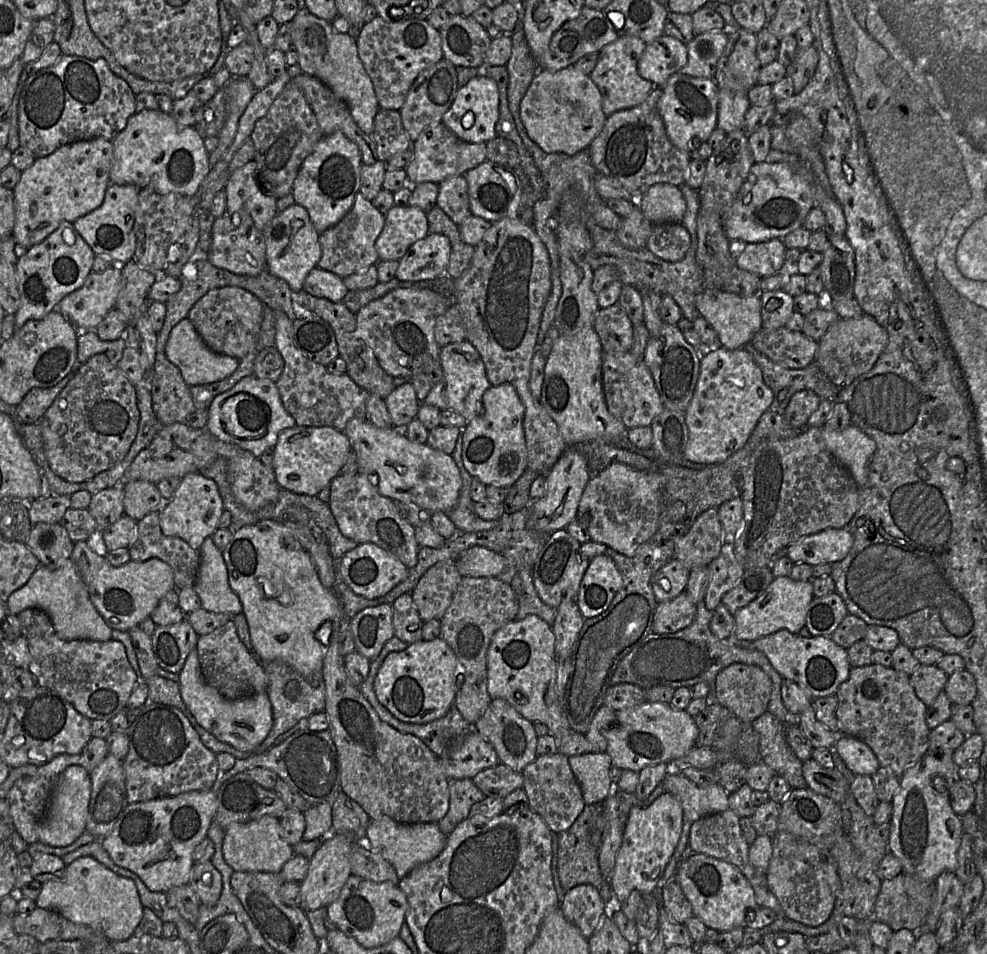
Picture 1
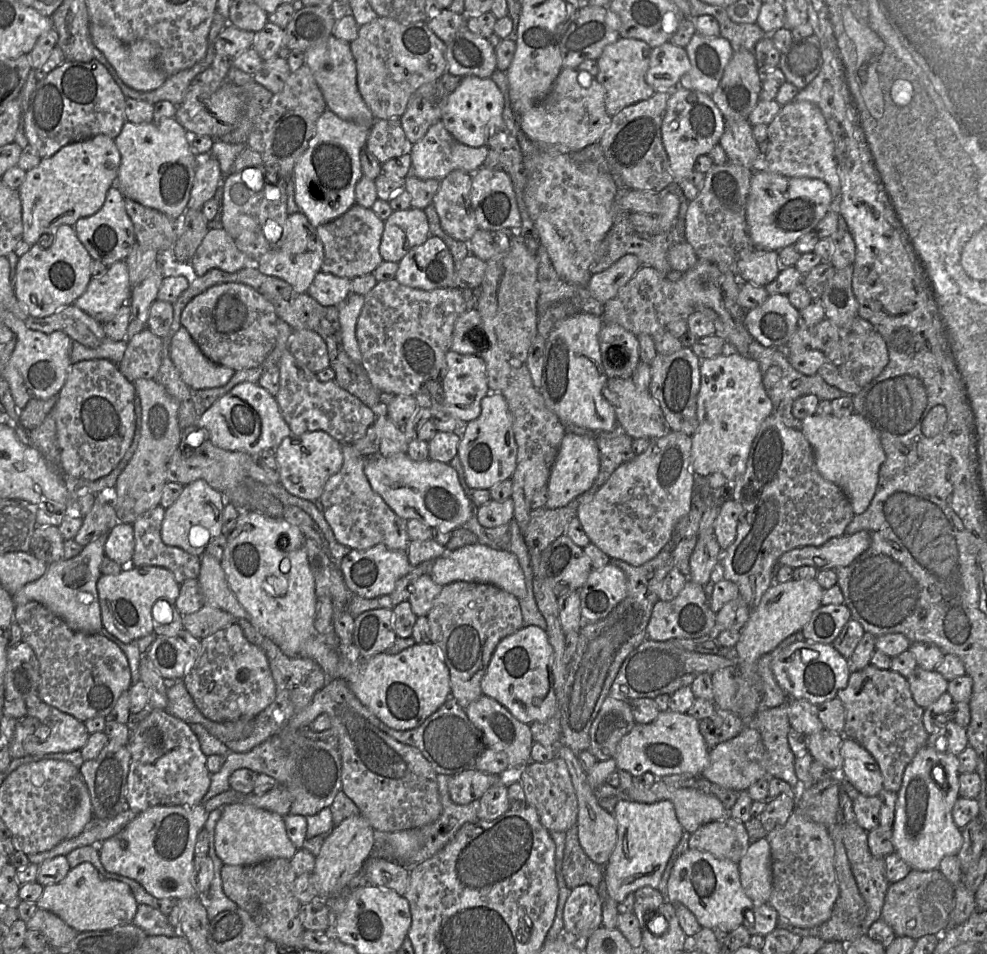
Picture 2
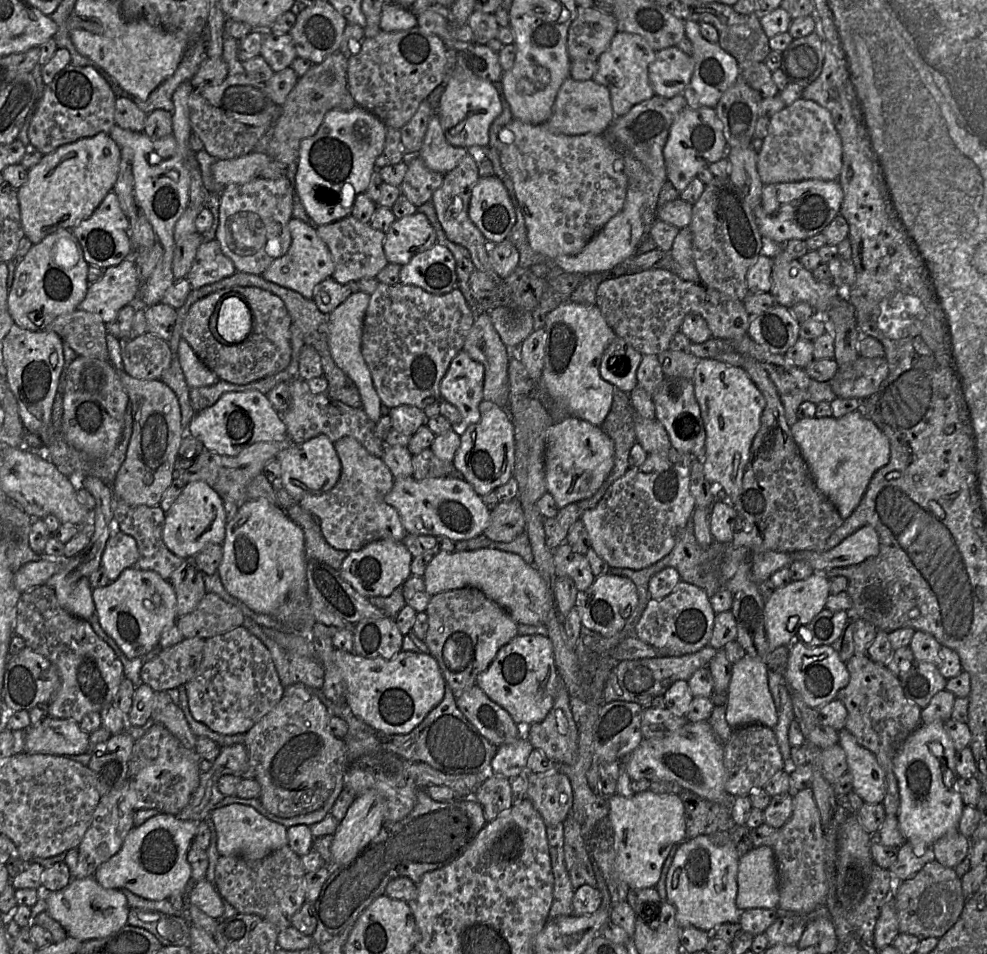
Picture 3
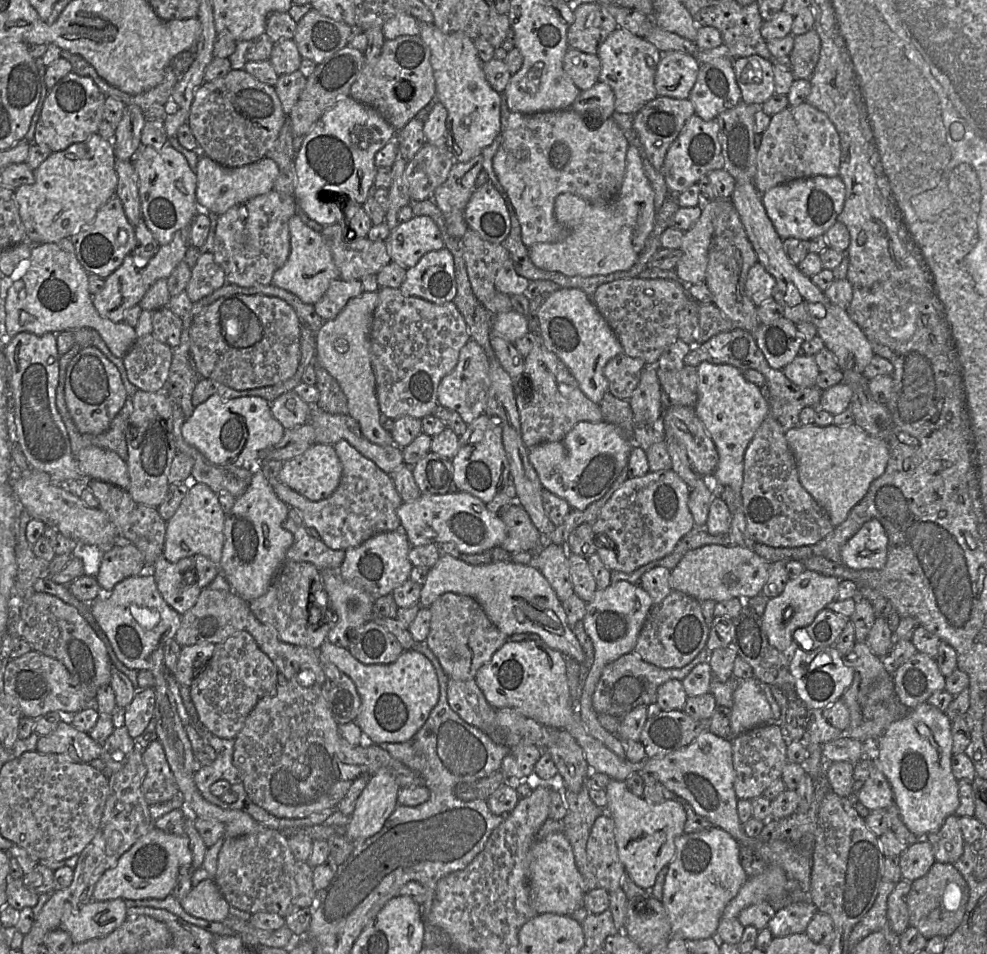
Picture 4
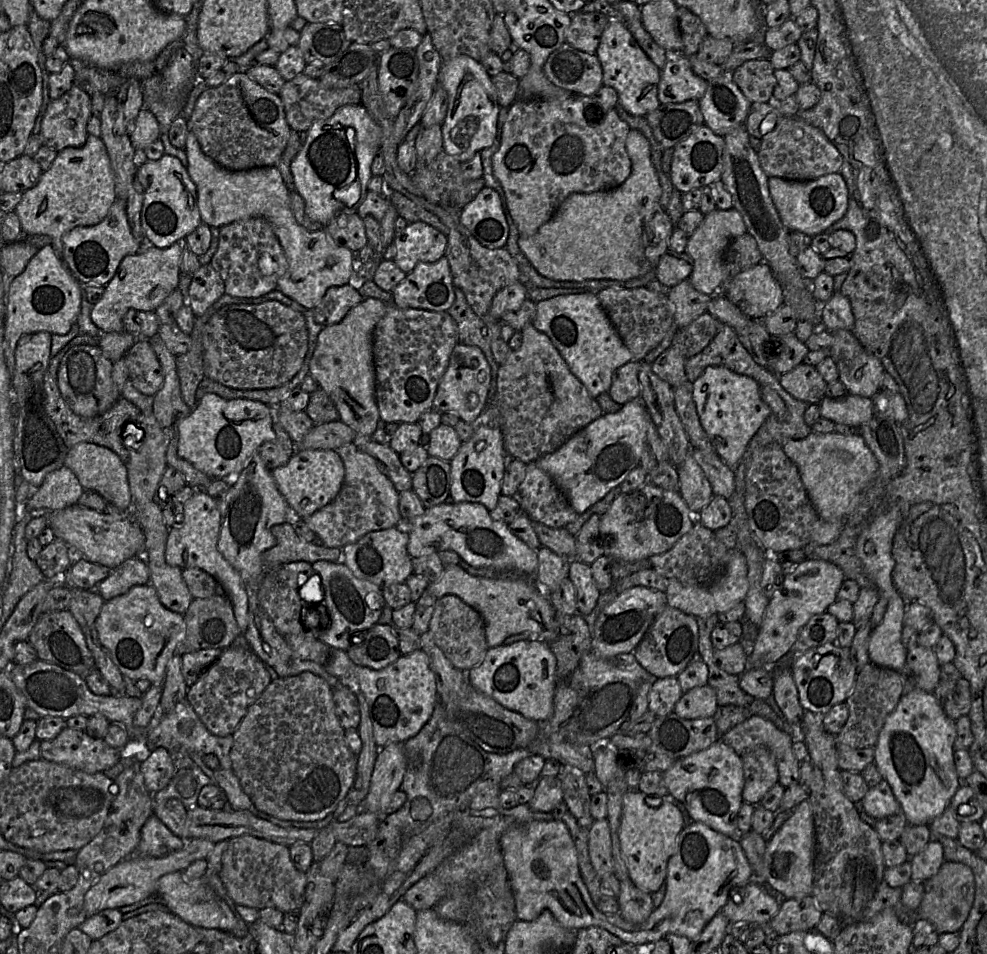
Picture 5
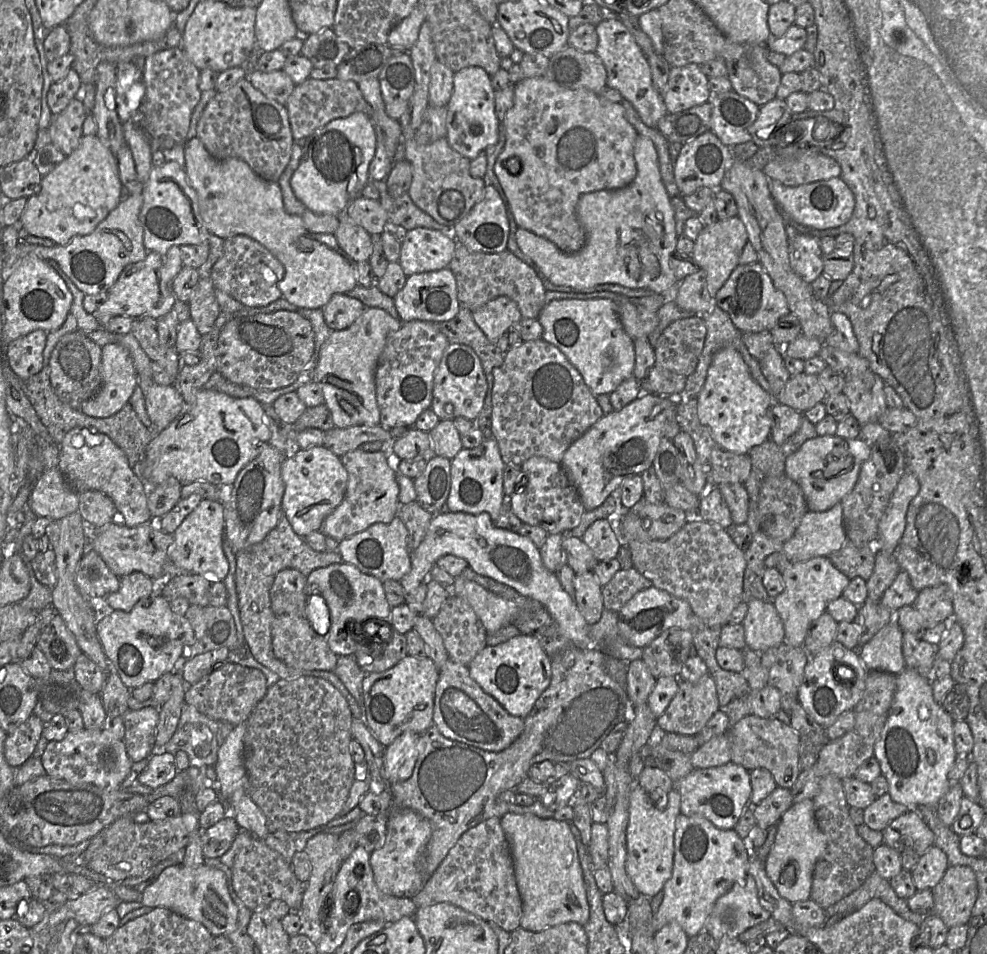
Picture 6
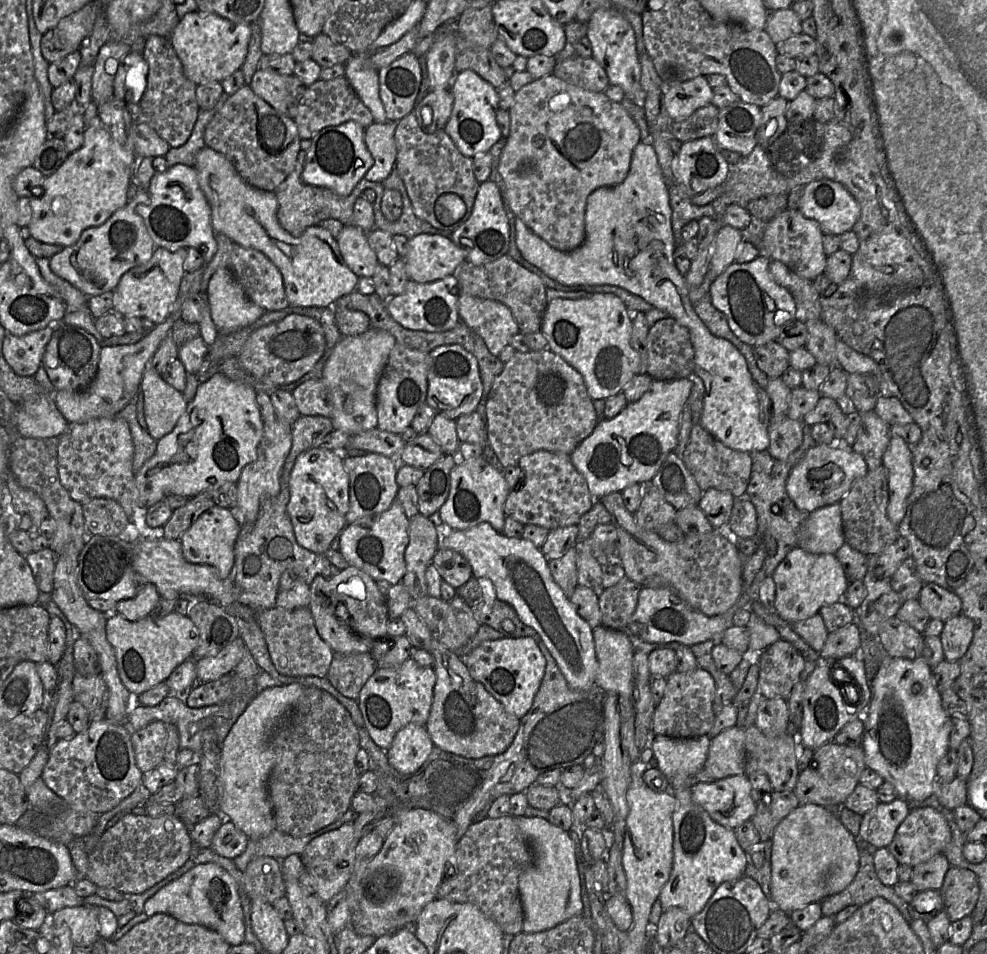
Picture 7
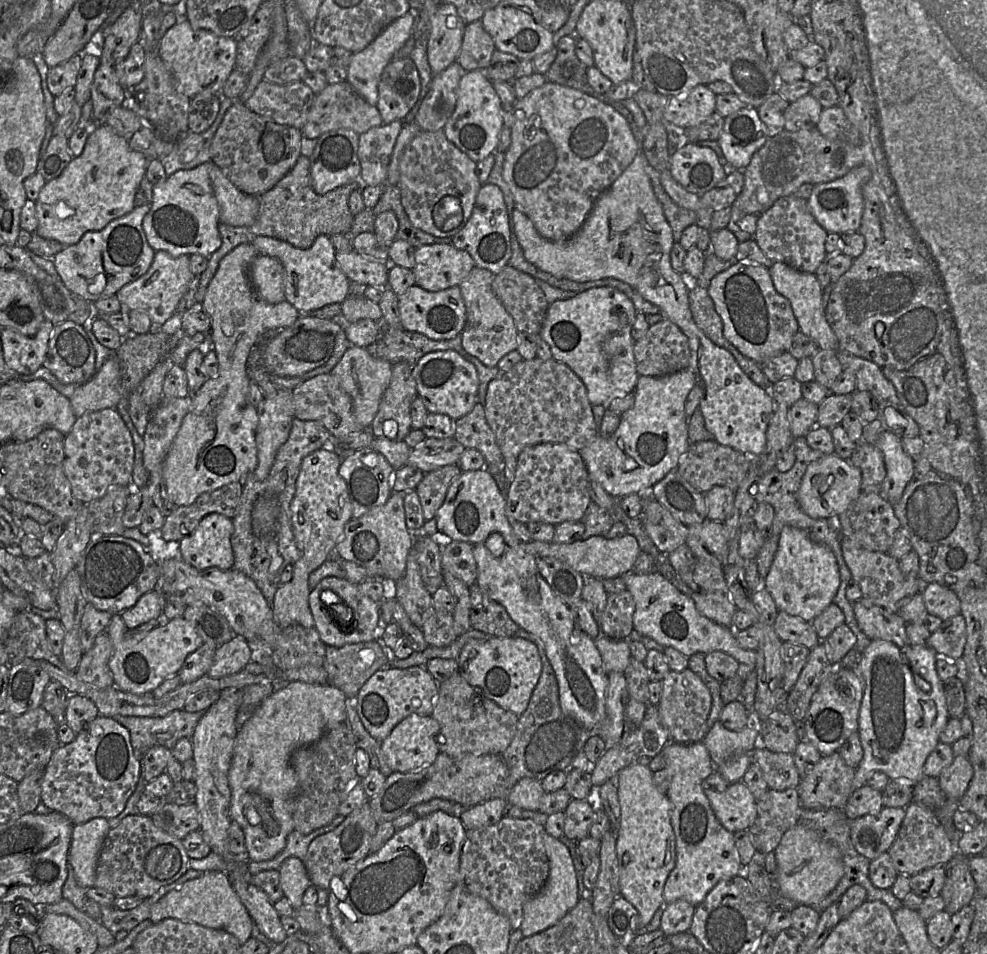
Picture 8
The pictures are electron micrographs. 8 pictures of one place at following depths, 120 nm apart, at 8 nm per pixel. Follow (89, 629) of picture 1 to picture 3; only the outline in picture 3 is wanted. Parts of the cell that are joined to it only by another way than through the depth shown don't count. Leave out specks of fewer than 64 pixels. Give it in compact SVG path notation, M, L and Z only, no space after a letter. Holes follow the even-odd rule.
M85 475L81 480L76 480L79 487L85 488L95 499L95 506L91 511L91 522L93 524L93 534L86 547L71 558L47 557L40 554L42 559L54 562L62 562L63 567L60 571L51 576L46 584L55 591L59 604L69 613L89 621L89 618L96 612L93 600L89 577L92 572L101 566L102 555L110 537L110 522L113 519L112 512L112 488L111 485L92 475Z

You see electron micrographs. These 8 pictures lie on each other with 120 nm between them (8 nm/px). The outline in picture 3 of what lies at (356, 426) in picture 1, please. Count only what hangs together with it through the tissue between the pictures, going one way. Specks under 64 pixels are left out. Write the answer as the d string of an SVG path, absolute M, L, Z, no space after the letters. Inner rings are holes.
M394 478L393 487L384 501L397 510L405 531L410 534L445 536L457 542L483 534L490 523L490 510L462 478Z

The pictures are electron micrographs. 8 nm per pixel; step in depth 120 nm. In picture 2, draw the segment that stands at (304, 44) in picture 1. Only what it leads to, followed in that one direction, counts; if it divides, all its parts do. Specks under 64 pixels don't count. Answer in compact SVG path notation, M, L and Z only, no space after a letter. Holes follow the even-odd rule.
M331 35L325 42L304 52L307 65L325 99L328 110L343 120L352 121L364 127L372 127L375 119L363 100L357 86L357 69L350 43Z

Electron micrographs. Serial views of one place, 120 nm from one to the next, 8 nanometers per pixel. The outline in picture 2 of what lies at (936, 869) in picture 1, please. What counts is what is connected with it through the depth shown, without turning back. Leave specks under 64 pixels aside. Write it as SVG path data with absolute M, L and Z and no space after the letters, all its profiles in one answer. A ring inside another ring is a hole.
M928 745L917 752L904 771L897 793L892 839L894 852L912 870L936 870L945 856L957 855L961 849L961 829L952 817L954 804L960 797L959 775L956 755L938 752Z

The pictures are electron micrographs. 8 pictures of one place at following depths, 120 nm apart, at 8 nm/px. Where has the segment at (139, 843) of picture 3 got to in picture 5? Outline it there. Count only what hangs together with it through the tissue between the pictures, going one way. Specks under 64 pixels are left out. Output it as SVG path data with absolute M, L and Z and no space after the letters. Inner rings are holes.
M190 839L179 851L162 858L130 856L111 867L100 879L94 883L84 896L84 909L87 917L105 909L120 909L157 892L158 880L167 874L182 872L196 860L204 859L214 849L215 844L206 839Z

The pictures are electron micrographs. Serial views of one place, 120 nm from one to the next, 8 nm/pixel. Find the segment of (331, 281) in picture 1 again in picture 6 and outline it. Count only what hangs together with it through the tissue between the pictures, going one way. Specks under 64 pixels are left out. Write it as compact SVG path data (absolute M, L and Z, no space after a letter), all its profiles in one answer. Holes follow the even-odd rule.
M336 293L322 308L322 311L325 323L331 330L343 330L349 327L365 308L360 300Z

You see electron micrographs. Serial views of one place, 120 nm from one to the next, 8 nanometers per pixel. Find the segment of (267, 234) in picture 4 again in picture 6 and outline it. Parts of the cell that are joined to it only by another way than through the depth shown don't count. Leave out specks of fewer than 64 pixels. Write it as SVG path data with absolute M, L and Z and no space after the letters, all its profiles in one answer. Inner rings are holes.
M235 235L224 241L223 255L214 264L211 280L215 289L220 289L248 307L267 306L282 297L278 283L283 279L285 269L273 254L256 240Z

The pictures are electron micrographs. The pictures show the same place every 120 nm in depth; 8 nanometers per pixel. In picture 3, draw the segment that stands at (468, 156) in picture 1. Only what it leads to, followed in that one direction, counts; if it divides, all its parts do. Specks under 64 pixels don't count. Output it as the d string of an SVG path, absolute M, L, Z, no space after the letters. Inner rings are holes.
M435 113L428 123L423 144L417 154L425 165L445 175L454 169L468 153L468 149L455 147L446 140L440 118Z

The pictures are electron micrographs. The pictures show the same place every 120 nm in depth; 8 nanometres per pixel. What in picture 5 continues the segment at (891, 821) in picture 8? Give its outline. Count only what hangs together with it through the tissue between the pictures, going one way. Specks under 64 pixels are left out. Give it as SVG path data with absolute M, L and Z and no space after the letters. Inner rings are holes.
M884 779L875 787L868 789L861 802L864 811L875 819L901 813L892 789Z

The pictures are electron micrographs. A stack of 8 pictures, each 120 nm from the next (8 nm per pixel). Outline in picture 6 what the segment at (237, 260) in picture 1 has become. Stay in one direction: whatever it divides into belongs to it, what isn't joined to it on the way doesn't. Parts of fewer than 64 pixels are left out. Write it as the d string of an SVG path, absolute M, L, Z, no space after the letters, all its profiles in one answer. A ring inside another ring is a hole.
M210 277L199 279L188 304L191 319L200 335L210 332L220 314L220 307L215 296L215 287Z

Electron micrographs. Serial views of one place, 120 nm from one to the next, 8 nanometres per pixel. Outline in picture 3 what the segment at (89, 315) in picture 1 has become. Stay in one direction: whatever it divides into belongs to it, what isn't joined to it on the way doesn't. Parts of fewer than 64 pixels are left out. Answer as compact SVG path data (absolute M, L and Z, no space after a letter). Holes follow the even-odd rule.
M132 258L104 269L102 277L90 283L78 309L97 314L106 324L116 319L119 310L136 302L139 291L137 267Z

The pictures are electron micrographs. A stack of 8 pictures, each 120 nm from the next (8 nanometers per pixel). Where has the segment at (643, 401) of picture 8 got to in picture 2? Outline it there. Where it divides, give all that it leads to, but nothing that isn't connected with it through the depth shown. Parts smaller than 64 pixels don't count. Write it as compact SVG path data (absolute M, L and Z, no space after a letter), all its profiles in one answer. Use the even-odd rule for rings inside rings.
M569 431L565 433L547 483L546 508L564 507L593 485L600 469L599 450L595 436L596 434L577 434Z

